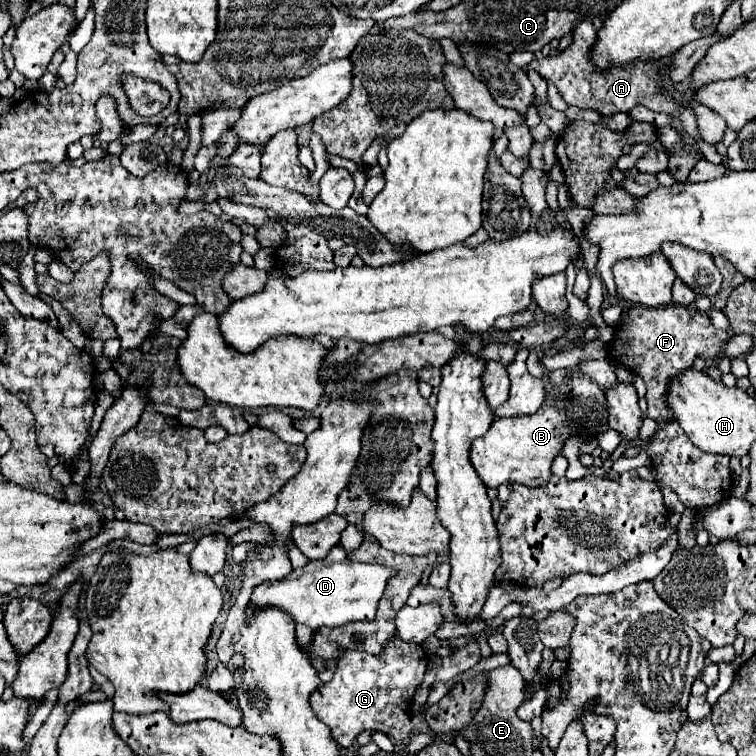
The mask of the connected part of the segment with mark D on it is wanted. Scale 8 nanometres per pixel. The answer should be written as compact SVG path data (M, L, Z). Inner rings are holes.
M334 545L328 557L318 561L308 561L302 569L294 569L290 575L266 581L258 585L252 593L250 607L246 609L246 617L252 619L260 609L278 607L286 611L294 623L302 623L310 629L320 627L340 627L352 621L372 621L376 615L378 601L384 593L386 581L396 571L392 567L378 564L354 564L344 553L340 545Z

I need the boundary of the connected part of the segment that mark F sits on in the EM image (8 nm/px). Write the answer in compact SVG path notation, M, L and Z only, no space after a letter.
M678 303L662 305L662 307L642 307L634 305L622 315L622 323L616 329L616 337L610 345L610 357L628 369L636 371L646 387L646 401L650 419L658 419L658 423L668 419L668 411L664 405L666 383L672 375L688 369L696 355L704 359L716 359L722 353L722 347L728 339L728 331L720 331L712 325L706 313L696 311L694 307L682 307Z

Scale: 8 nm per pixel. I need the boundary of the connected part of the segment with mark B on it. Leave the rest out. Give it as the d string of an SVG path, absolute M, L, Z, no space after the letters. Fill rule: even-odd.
M542 405L538 409L538 413L534 415L524 415L524 417L508 417L508 419L494 419L494 423L490 425L490 429L486 431L486 435L474 439L472 447L470 447L470 463L476 467L476 473L478 477L484 481L486 487L498 487L506 481L516 481L516 483L522 483L526 487L540 487L540 485L546 485L546 481L550 479L550 465L554 461L554 457L562 451L564 447L564 441L572 435L570 429L566 427L568 425L568 419L574 419L574 417L586 417L584 415L586 411L576 407L574 405L574 411L566 413L562 409L556 409L552 405Z

